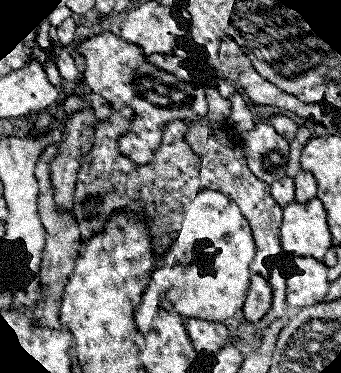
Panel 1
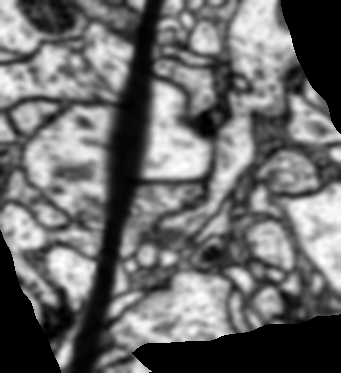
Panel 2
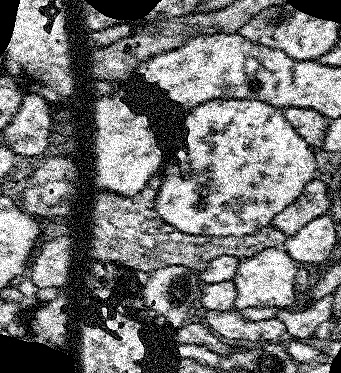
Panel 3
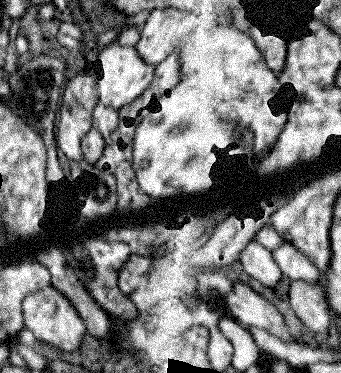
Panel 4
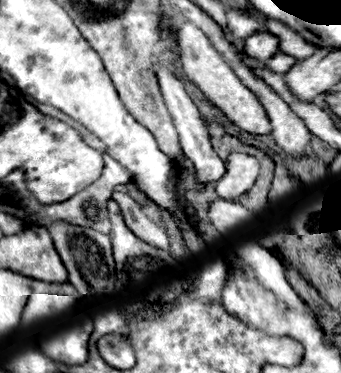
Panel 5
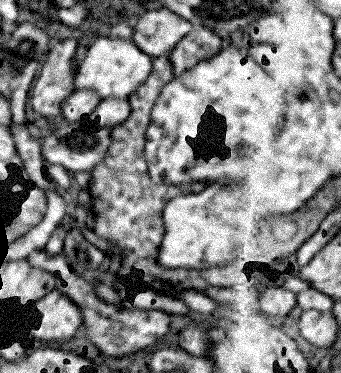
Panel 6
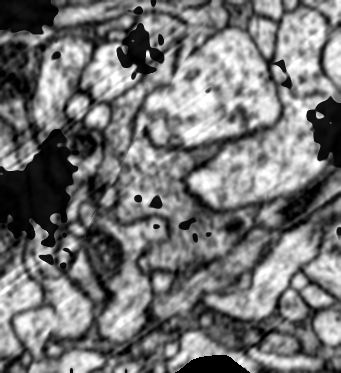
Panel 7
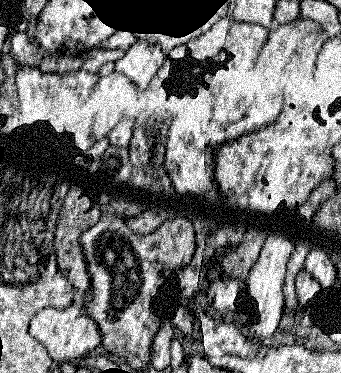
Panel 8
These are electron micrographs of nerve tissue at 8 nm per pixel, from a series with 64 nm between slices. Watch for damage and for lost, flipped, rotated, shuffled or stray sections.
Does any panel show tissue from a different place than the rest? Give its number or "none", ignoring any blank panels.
5

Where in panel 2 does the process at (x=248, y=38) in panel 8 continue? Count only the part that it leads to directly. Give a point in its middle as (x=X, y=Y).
(x=25, y=117)

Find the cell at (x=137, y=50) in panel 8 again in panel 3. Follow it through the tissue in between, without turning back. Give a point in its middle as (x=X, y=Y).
(x=312, y=244)

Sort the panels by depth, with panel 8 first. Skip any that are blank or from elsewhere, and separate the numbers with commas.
8, 1, 7, 4, 6, 3, 2

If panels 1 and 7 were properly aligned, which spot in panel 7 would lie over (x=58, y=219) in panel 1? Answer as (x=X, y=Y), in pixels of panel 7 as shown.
(x=260, y=238)

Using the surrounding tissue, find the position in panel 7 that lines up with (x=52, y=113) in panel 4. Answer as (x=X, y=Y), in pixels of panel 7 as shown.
(x=30, y=88)

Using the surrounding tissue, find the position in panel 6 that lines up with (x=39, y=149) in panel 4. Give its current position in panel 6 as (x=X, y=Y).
(x=1, y=118)

